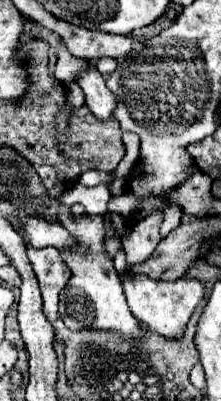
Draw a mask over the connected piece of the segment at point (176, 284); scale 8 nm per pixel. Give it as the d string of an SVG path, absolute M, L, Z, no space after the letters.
M120 248L114 256L114 266L118 270L118 274L122 276L124 282L124 294L130 306L130 312L146 326L150 326L154 332L166 336L166 338L180 338L184 332L186 322L190 320L194 308L198 306L198 302L204 296L204 288L198 280L174 280L174 282L158 282L158 280L150 280L146 276L130 276L128 274L128 262L126 262L126 254Z

